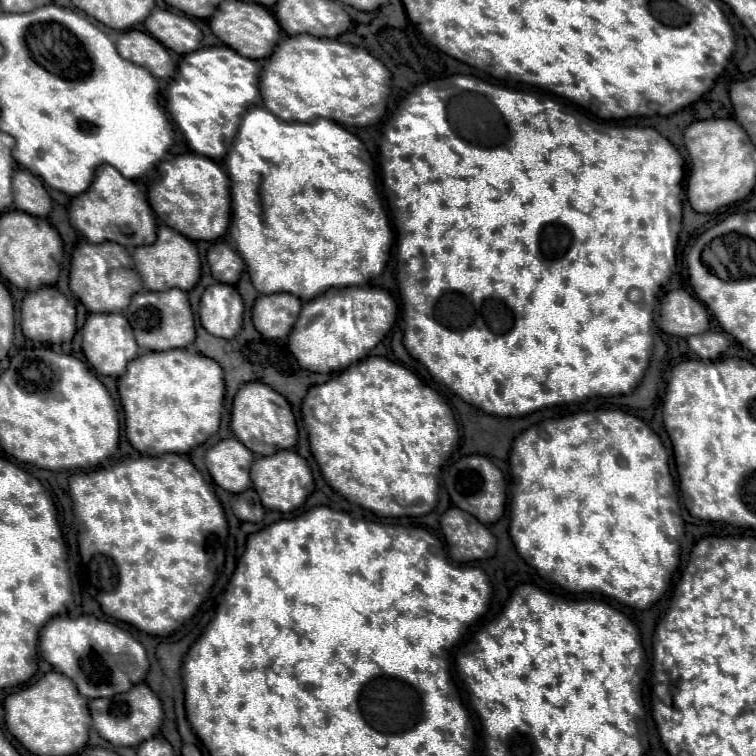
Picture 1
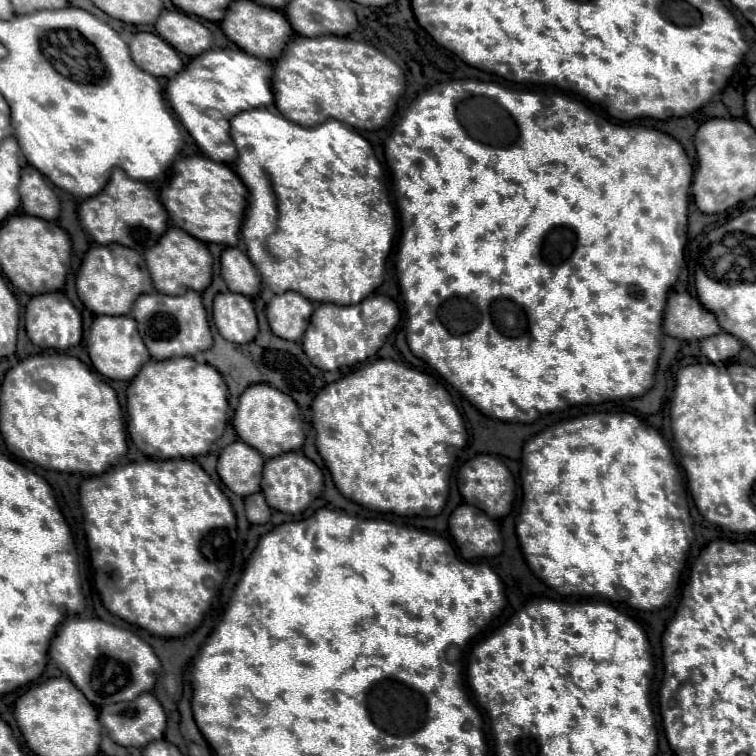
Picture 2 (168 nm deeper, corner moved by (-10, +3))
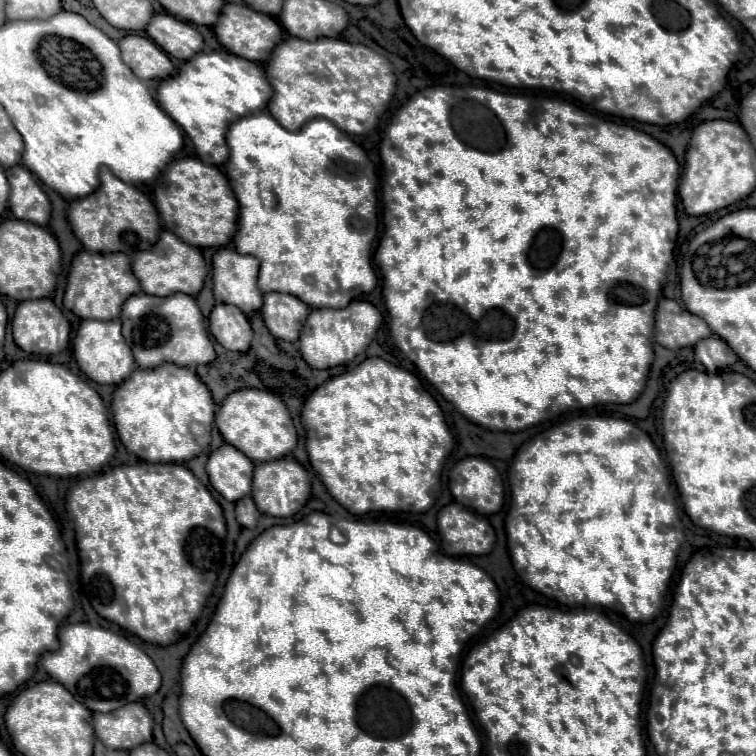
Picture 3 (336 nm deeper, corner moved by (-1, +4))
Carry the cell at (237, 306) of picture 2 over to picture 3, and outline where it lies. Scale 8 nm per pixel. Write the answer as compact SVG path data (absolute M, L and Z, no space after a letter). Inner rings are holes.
M218 302L210 314L212 336L232 352L246 352L252 342L252 328L248 318L234 306Z

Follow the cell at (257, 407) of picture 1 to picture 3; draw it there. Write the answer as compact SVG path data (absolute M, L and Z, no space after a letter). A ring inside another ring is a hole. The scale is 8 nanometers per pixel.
M244 388L232 392L216 412L216 426L224 438L224 442L232 444L238 448L242 454L246 454L254 462L268 462L268 460L278 460L296 448L296 428L292 424L288 408L278 400L278 396L264 392L264 390L254 390L254 388Z

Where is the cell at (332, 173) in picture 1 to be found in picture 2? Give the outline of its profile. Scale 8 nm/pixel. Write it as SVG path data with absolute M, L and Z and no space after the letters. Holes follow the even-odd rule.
M251 109L251 111L243 111L239 115L235 115L231 119L231 137L235 141L235 147L239 151L237 163L235 163L235 171L241 177L243 185L247 187L247 213L245 213L245 223L243 223L243 231L241 237L247 245L247 255L253 261L253 265L257 267L263 283L273 291L273 293L285 293L285 291L297 291L303 293L303 297L307 297L309 301L335 301L337 305L353 305L359 303L363 297L371 295L381 283L383 283L383 271L385 271L385 261L389 257L389 251L393 247L393 239L397 233L397 223L395 223L395 211L389 205L389 199L385 195L385 187L383 187L383 171L381 165L369 145L369 141L365 137L361 137L353 127L337 121L337 119L329 119L321 125L315 127L301 127L289 119L285 119L283 115L271 113L269 109Z

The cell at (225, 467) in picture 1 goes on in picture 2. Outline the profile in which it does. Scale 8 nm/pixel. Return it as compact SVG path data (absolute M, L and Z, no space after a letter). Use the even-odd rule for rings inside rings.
M233 441L219 453L217 473L221 481L237 495L247 497L261 489L263 455L245 441Z

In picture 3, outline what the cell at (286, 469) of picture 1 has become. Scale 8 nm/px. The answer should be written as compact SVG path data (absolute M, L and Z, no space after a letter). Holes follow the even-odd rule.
M282 458L272 462L256 464L252 478L252 498L260 512L276 516L276 518L288 518L294 516L306 502L308 502L308 474L294 458Z

